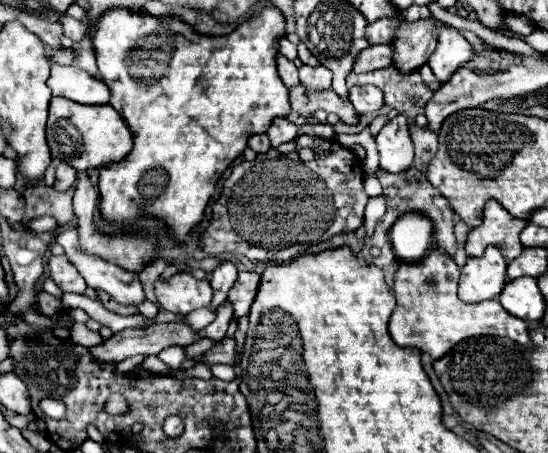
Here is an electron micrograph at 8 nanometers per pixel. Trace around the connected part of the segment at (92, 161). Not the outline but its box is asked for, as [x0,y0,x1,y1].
[46,98,132,170]

